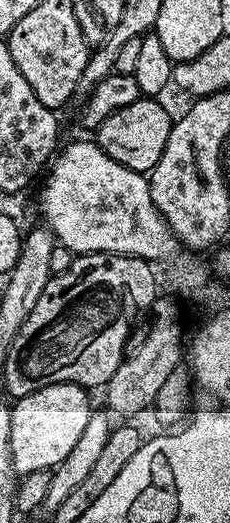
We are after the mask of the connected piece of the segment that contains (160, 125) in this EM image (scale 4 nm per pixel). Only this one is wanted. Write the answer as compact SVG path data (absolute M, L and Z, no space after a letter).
M141 96L136 103L128 103L128 107L120 107L96 130L96 143L109 157L116 159L124 167L146 175L160 163L160 155L164 155L164 143L168 143L172 116L161 105L161 100Z

